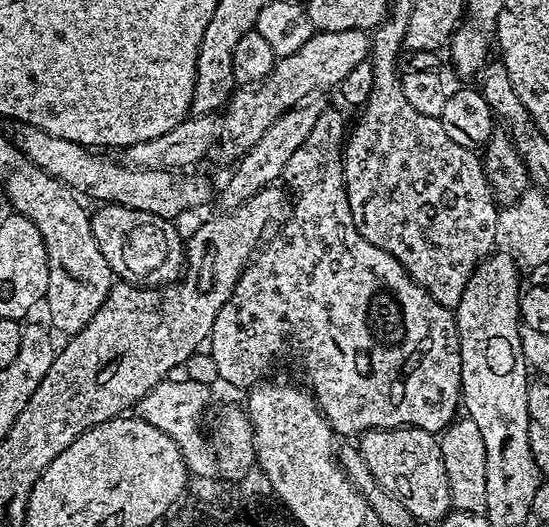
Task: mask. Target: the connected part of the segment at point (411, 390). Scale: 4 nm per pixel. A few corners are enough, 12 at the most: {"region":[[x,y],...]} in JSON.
{"region":[[340,109],[215,316],[217,378],[281,357],[338,435],[462,405],[450,307],[355,228]]}

